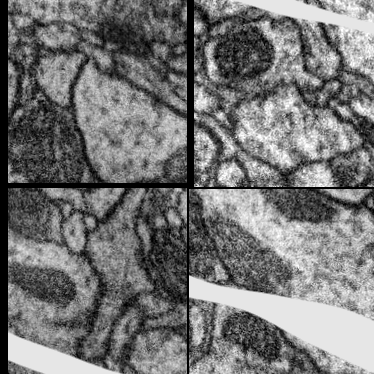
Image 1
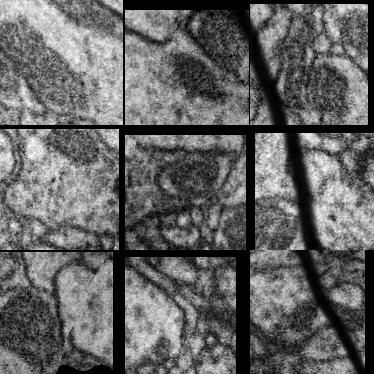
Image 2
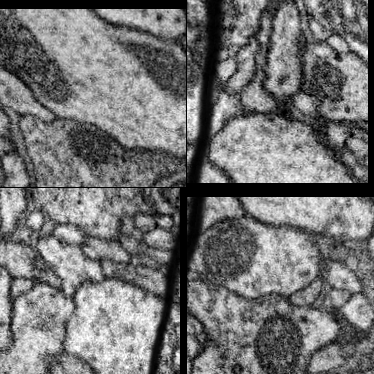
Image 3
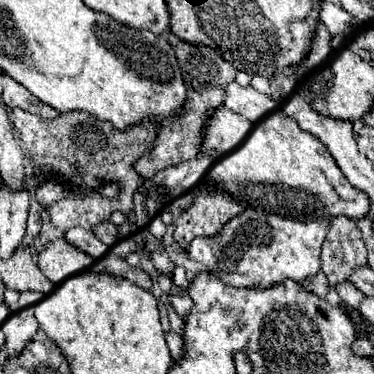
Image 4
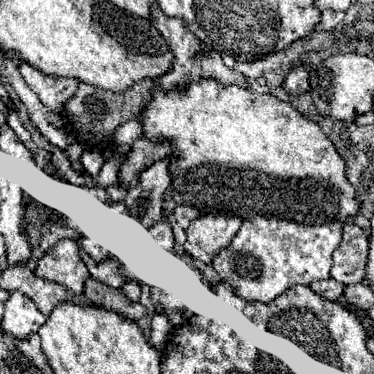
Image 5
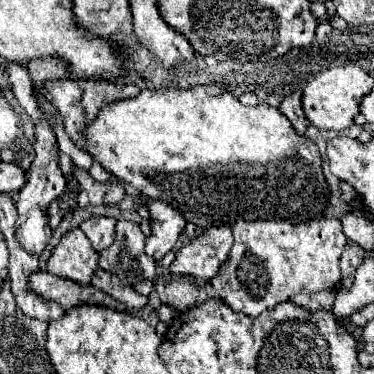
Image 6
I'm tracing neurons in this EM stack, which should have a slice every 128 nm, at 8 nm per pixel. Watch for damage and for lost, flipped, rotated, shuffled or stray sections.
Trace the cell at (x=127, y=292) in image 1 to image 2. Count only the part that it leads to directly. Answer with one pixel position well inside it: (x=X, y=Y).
(x=263, y=174)

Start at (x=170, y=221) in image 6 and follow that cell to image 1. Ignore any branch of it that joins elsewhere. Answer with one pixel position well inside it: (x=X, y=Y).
(x=55, y=37)

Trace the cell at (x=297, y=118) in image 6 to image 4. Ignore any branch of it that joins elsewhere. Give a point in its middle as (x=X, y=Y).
(x=321, y=48)

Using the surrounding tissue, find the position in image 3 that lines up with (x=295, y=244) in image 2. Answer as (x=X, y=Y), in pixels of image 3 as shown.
(x=255, y=258)

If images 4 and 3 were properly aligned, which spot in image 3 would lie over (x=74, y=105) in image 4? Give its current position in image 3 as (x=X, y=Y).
(x=79, y=109)

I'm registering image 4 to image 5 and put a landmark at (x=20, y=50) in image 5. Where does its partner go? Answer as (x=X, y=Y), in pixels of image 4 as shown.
(x=14, y=70)

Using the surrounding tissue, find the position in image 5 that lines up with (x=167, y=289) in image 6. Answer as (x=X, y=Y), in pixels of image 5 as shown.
(x=158, y=303)

